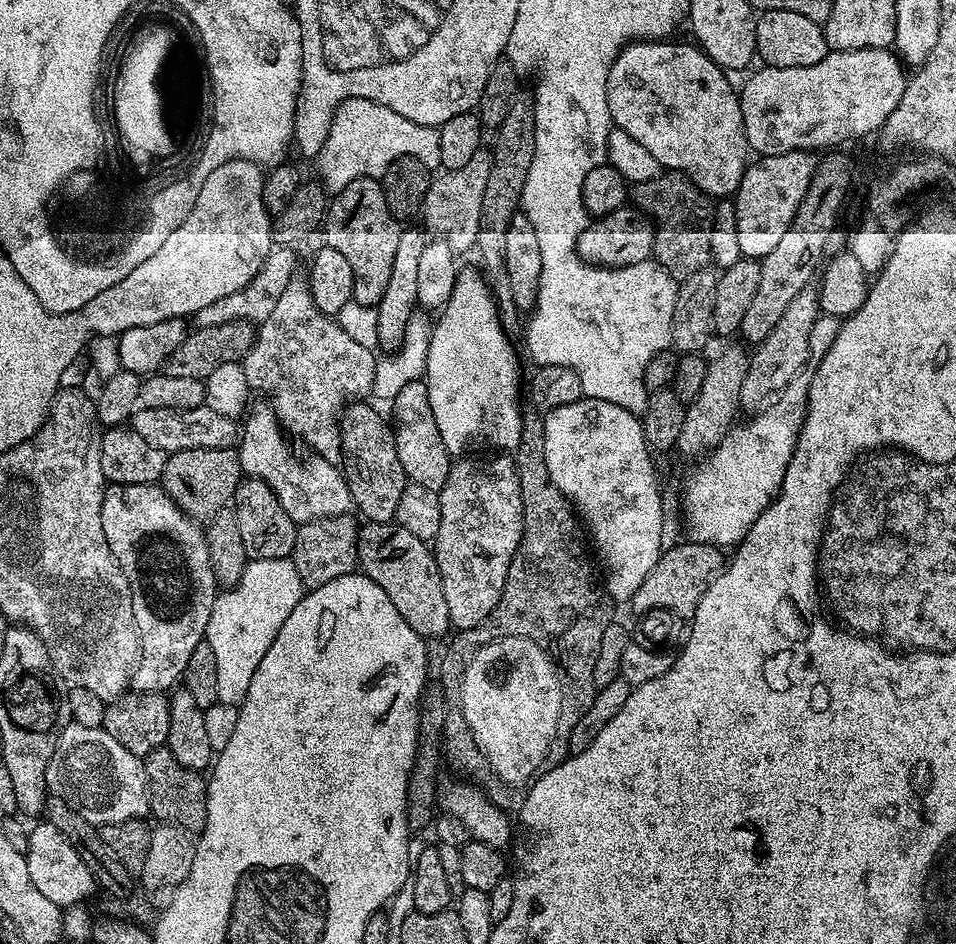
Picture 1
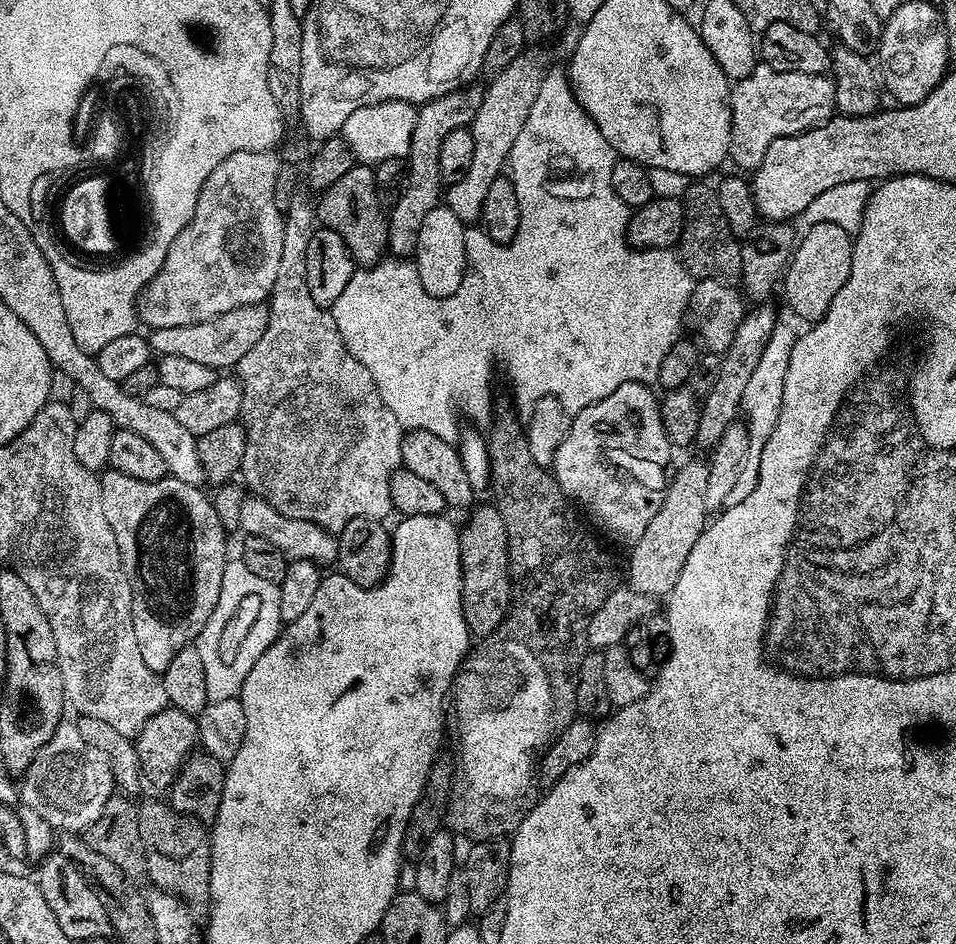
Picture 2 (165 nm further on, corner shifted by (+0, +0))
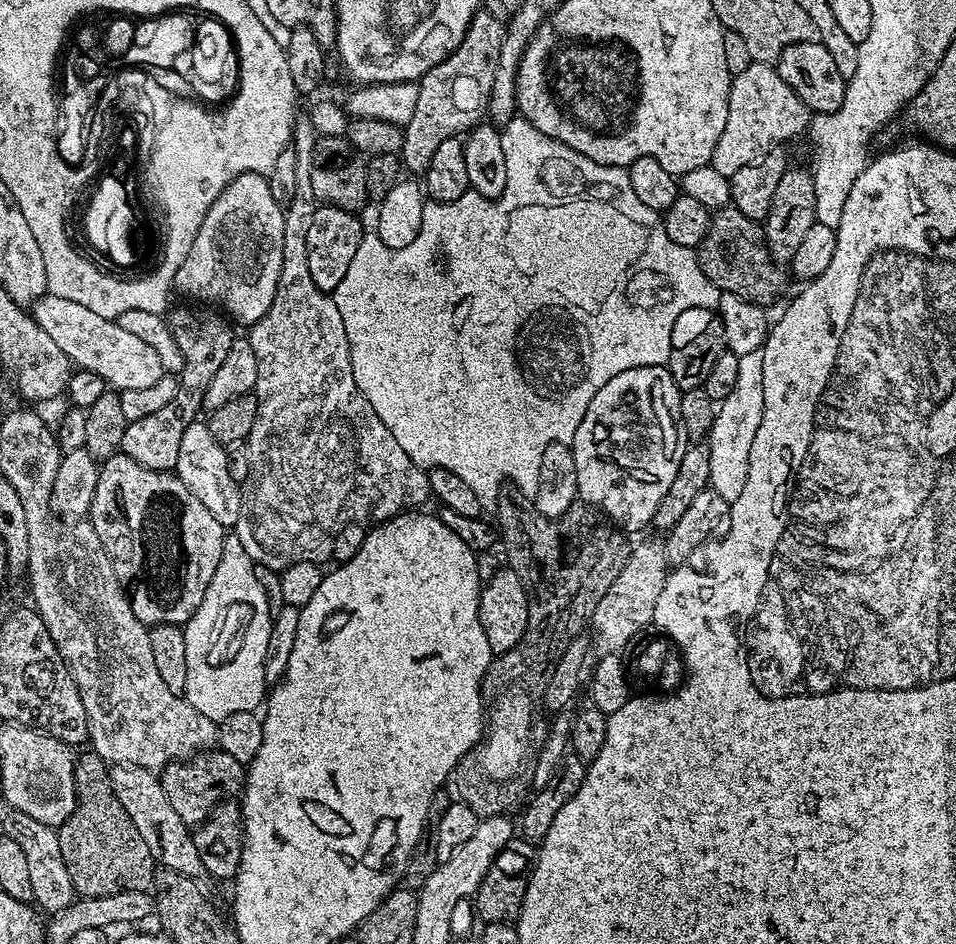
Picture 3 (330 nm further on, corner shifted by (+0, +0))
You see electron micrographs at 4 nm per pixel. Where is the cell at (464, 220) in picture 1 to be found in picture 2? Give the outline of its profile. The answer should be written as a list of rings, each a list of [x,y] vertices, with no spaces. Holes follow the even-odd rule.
[[[528,46],[506,66],[497,76],[491,77],[484,88],[484,101],[478,106],[478,114],[474,114],[470,125],[474,138],[474,159],[466,178],[462,182],[447,185],[446,203],[458,218],[465,222],[479,221],[482,202],[490,190],[490,182],[505,171],[508,156],[512,152],[514,141],[518,138],[522,126],[526,123],[526,114],[530,114],[530,106],[534,106],[534,98],[538,98],[538,90],[542,86],[548,68],[548,56],[539,52],[539,47]]]

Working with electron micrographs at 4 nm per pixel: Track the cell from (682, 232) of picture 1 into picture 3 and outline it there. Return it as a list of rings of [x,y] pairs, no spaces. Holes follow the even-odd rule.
[[[731,206],[715,209],[712,212],[710,226],[706,230],[706,238],[702,238],[699,248],[695,249],[695,254],[702,266],[702,274],[706,274],[706,278],[710,278],[710,282],[714,282],[717,293],[738,294],[738,298],[746,298],[746,302],[769,306],[768,304],[774,303],[784,292],[785,269],[777,264],[768,252],[763,223],[746,218],[746,214],[742,214],[742,210]]]

